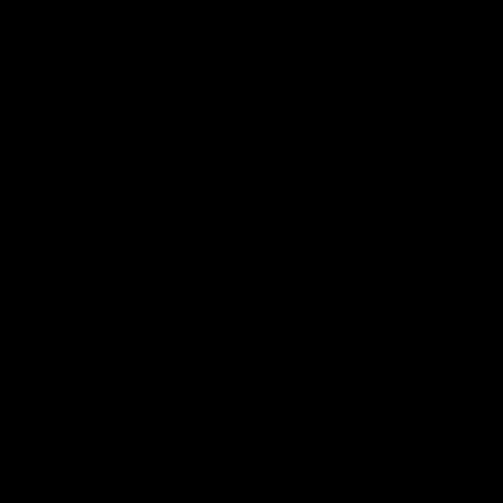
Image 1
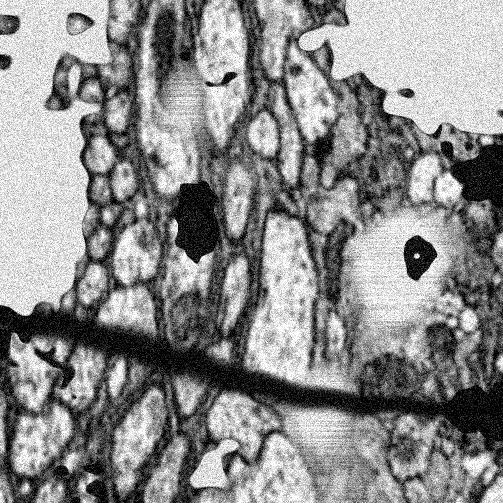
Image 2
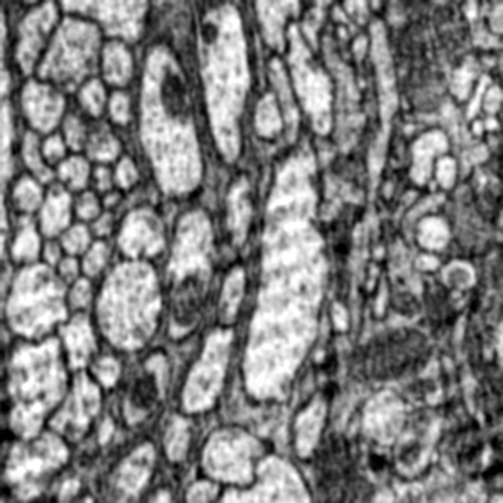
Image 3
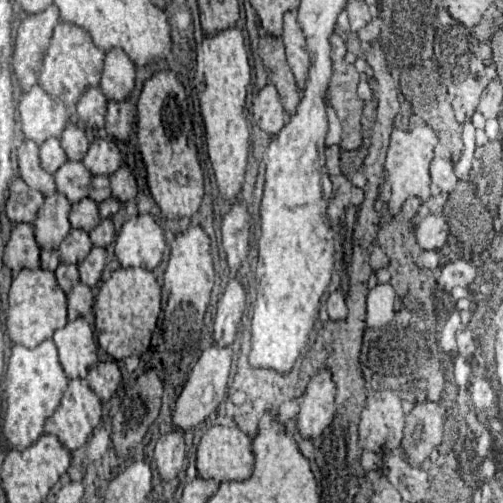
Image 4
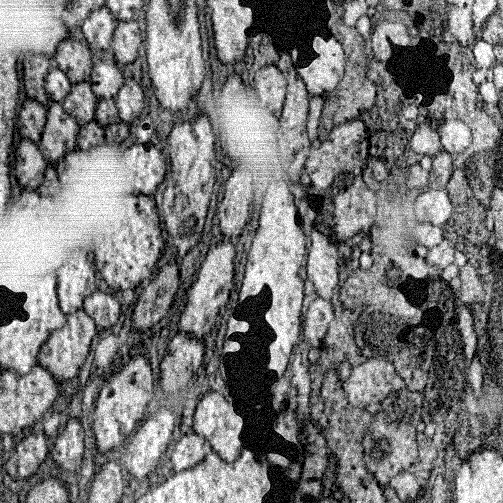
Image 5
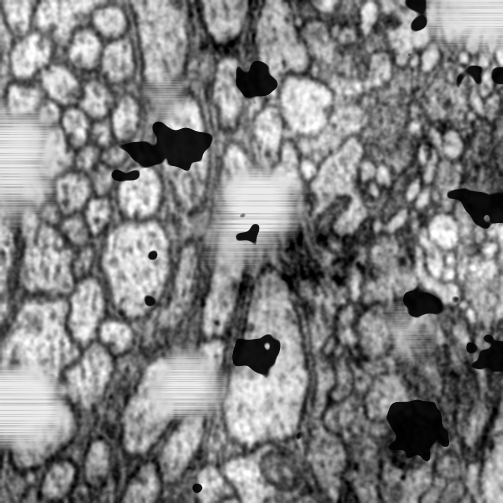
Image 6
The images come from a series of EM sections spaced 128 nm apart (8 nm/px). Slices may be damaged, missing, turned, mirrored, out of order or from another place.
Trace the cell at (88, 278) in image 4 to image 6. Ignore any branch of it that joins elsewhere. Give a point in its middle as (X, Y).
(97, 213)

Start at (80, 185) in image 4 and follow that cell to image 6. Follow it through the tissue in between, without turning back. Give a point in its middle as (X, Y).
(78, 126)

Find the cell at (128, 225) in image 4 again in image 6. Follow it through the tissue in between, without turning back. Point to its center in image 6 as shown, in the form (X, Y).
(141, 188)

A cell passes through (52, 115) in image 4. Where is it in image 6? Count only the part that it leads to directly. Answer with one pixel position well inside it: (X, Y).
(29, 54)

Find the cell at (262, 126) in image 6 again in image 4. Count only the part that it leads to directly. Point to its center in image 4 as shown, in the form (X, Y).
(268, 114)

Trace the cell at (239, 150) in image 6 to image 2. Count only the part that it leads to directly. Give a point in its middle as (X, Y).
(235, 291)

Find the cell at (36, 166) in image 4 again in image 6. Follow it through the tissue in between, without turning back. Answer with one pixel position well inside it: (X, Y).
(24, 100)

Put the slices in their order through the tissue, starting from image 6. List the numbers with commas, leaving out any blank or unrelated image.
6, 5, 2, 3, 4

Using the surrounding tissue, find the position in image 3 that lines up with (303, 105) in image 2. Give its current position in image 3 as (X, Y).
(305, 93)

